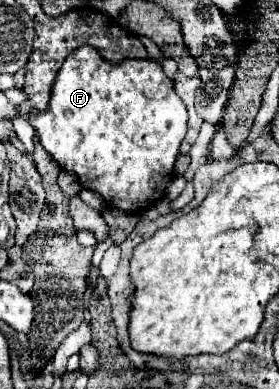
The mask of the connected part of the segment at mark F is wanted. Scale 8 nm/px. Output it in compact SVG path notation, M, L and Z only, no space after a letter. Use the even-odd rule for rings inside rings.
M82 46L78 50L74 50L62 64L62 68L58 70L58 76L52 84L52 96L50 96L50 102L48 102L48 108L46 112L30 112L28 114L28 122L30 126L34 128L40 144L44 146L44 150L60 164L62 170L74 174L80 184L86 188L86 190L94 190L98 194L102 194L106 206L110 208L118 208L122 212L128 212L128 214L138 214L142 210L146 210L148 206L152 206L154 202L162 200L164 198L164 190L166 190L166 184L172 180L172 172L174 172L174 160L176 160L176 154L180 152L180 142L184 140L186 136L186 106L182 102L182 98L176 94L174 90L174 82L164 74L162 66L154 60L124 60L120 64L112 64L108 60L104 60L96 48L92 46Z

